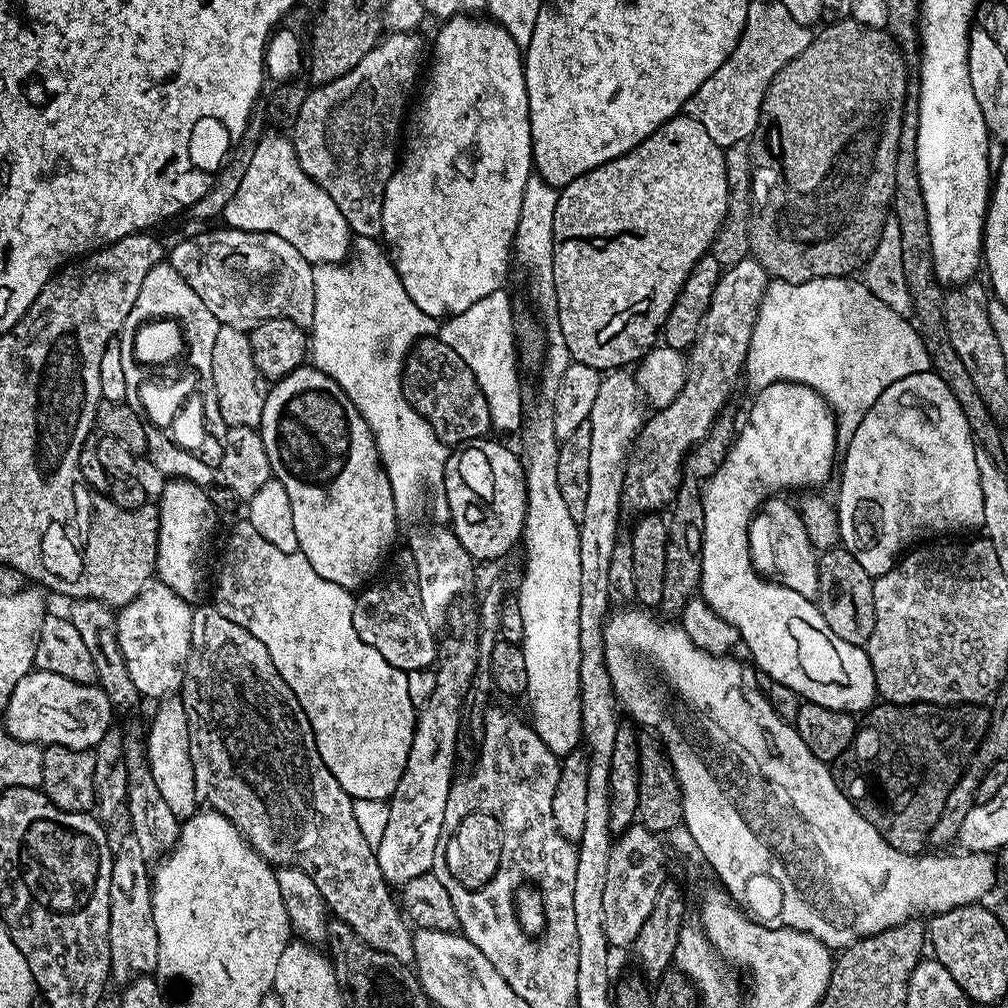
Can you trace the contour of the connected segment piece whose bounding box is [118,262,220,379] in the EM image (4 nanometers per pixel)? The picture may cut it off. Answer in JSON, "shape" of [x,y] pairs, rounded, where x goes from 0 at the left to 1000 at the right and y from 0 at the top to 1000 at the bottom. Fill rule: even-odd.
{"shape":[[[163,260],[156,262],[153,268],[149,268],[149,272],[145,272],[145,280],[141,280],[141,288],[137,288],[137,300],[133,300],[129,312],[125,312],[125,319],[118,327],[121,361],[127,361],[127,365],[131,365],[137,376],[143,373],[148,362],[142,353],[139,353],[136,337],[139,336],[142,326],[157,320],[173,320],[179,328],[184,350],[188,351],[192,341],[206,341],[206,349],[212,351],[210,329],[216,329],[218,325],[210,325],[211,313],[204,300],[186,283],[174,267]]]}

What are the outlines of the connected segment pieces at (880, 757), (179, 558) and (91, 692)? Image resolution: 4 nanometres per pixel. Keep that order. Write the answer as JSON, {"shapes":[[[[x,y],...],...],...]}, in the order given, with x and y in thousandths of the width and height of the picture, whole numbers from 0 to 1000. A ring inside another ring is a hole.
{"shapes":[[[[870,697],[861,703],[843,741],[849,749],[849,767],[839,778],[842,794],[849,803],[892,845],[913,847],[918,844],[924,821],[931,815],[935,802],[971,738],[978,734],[983,705],[976,698],[922,700],[919,698]]],[[[171,474],[159,488],[159,525],[157,526],[157,550],[154,570],[158,578],[164,579],[173,589],[188,597],[198,591],[198,566],[202,563],[202,551],[214,524],[216,508],[210,503],[205,487],[199,481]]],[[[32,665],[28,670],[24,671],[21,676],[14,681],[13,688],[10,688],[8,700],[2,707],[4,713],[3,721],[6,723],[8,729],[14,731],[16,734],[21,734],[23,738],[39,738],[47,740],[49,738],[57,738],[58,740],[65,740],[66,742],[81,742],[84,744],[94,743],[95,737],[106,728],[109,719],[112,717],[111,710],[113,710],[113,703],[110,696],[107,695],[107,690],[102,684],[94,678],[78,679],[69,673],[62,673],[62,669],[50,669],[49,667],[42,667],[39,665]]]]}

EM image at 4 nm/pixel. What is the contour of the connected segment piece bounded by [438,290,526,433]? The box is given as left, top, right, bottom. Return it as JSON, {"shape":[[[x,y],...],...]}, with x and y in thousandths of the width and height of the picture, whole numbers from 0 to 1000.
{"shape":[[[497,288],[490,292],[482,292],[466,308],[458,308],[452,313],[445,313],[436,322],[435,334],[447,346],[454,349],[455,354],[466,363],[473,375],[474,383],[481,392],[482,402],[485,403],[485,411],[488,416],[488,425],[493,429],[517,428],[522,417],[520,409],[520,397],[516,394],[516,369],[512,366],[514,361],[514,333],[508,330],[508,298],[503,294],[503,289]]]}

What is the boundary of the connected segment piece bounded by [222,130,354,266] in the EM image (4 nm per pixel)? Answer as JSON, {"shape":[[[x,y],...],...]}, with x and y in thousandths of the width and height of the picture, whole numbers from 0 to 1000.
{"shape":[[[271,129],[256,141],[244,175],[232,196],[225,200],[220,218],[228,227],[267,230],[282,236],[311,264],[341,262],[351,242],[351,231],[339,208],[331,204],[331,196],[300,169],[289,138],[285,134],[277,135]]]}

